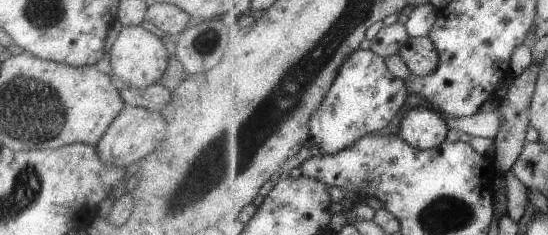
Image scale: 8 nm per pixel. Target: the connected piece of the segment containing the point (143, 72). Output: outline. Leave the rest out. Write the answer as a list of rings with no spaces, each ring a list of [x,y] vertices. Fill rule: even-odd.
[[[131,25],[131,27],[122,27],[119,30],[119,35],[109,47],[108,62],[113,75],[116,75],[125,87],[143,89],[147,85],[158,83],[167,69],[168,57],[169,54],[161,43],[161,39],[141,25]]]

